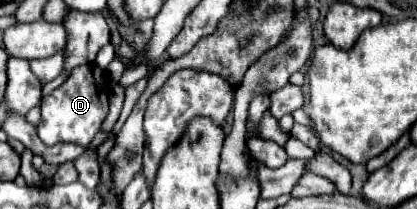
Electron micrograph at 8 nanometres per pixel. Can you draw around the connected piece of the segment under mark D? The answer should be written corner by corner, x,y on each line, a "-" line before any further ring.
94,63
72,69
68,81
42,99
40,111
42,121
38,123
38,137
42,139
44,145
76,143
88,147
94,135
100,131
102,121
106,119
108,113
108,81
104,71
98,69
98,65

